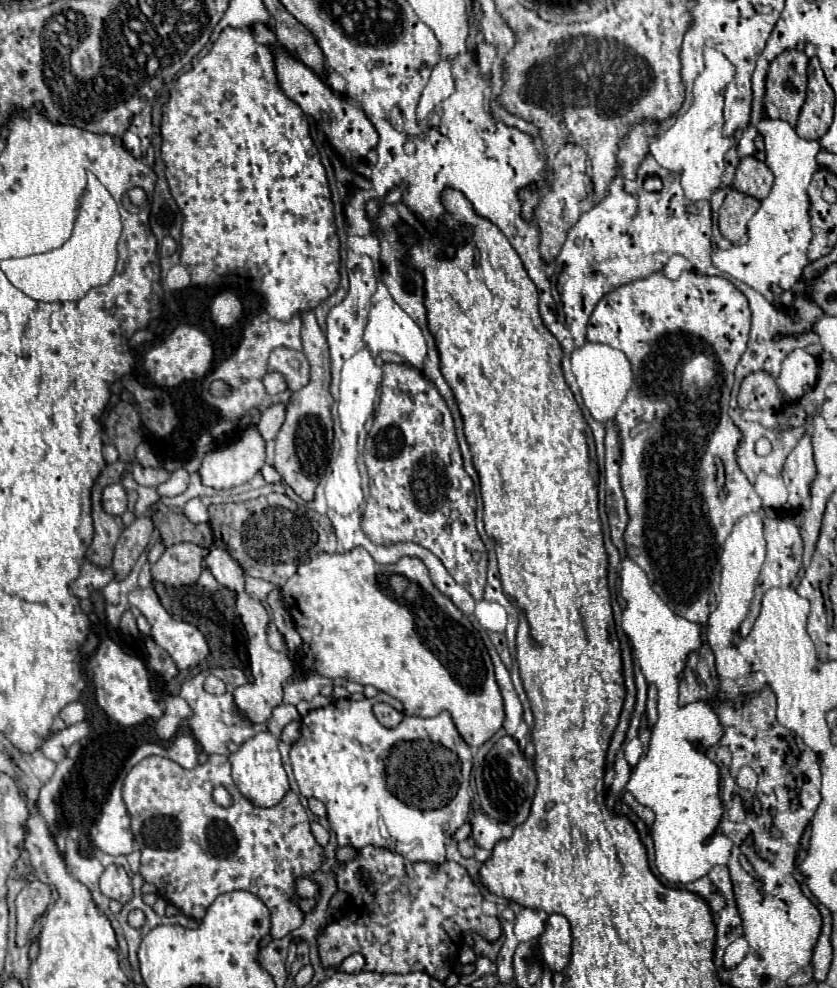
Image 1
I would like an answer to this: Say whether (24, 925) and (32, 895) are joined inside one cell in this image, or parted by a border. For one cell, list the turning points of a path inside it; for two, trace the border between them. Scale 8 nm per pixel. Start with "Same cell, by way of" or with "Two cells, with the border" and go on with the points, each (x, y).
Same cell, by way of (30, 907)

